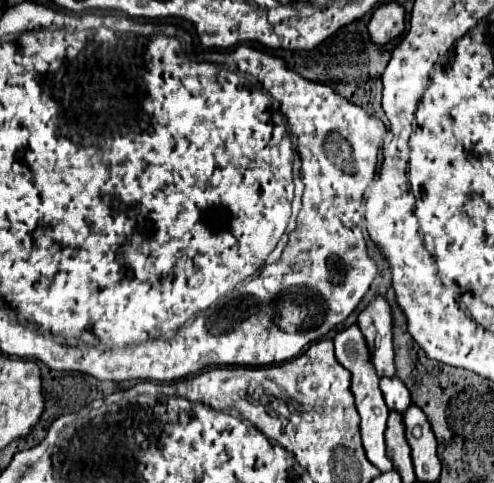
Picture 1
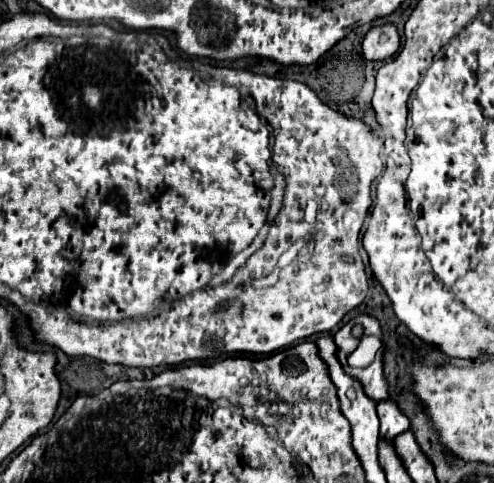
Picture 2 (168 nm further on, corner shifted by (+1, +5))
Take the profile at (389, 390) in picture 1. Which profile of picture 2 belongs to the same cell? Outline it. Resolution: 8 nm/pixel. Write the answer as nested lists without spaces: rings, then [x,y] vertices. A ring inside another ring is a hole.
[[[388,399],[378,405],[378,419],[380,419],[380,437],[386,441],[394,441],[400,433],[410,427],[410,421],[400,413],[398,405]]]

